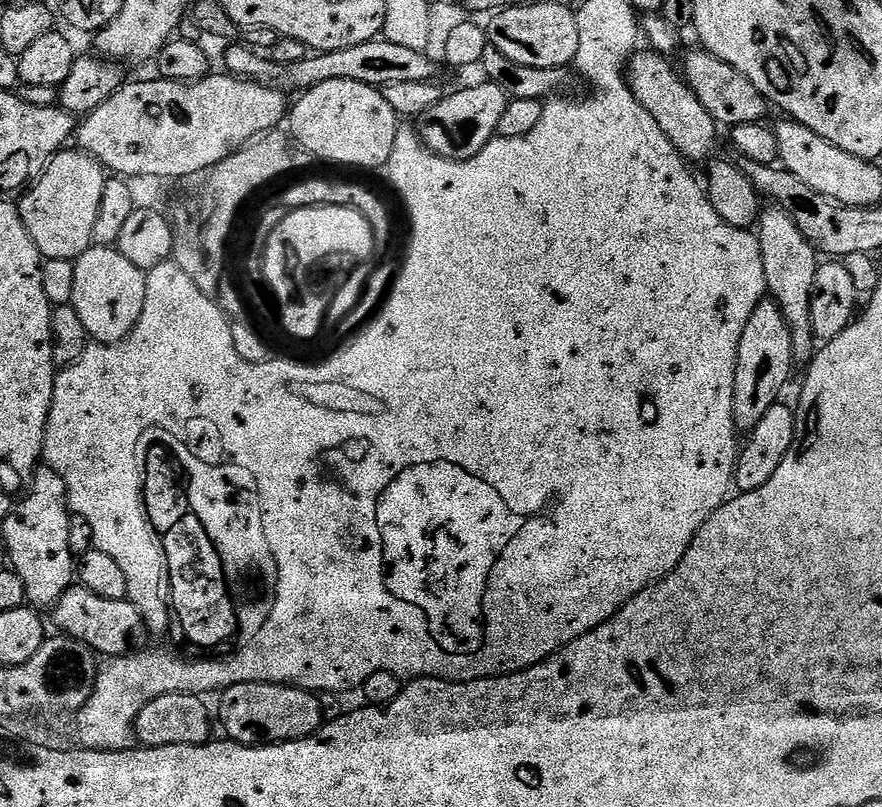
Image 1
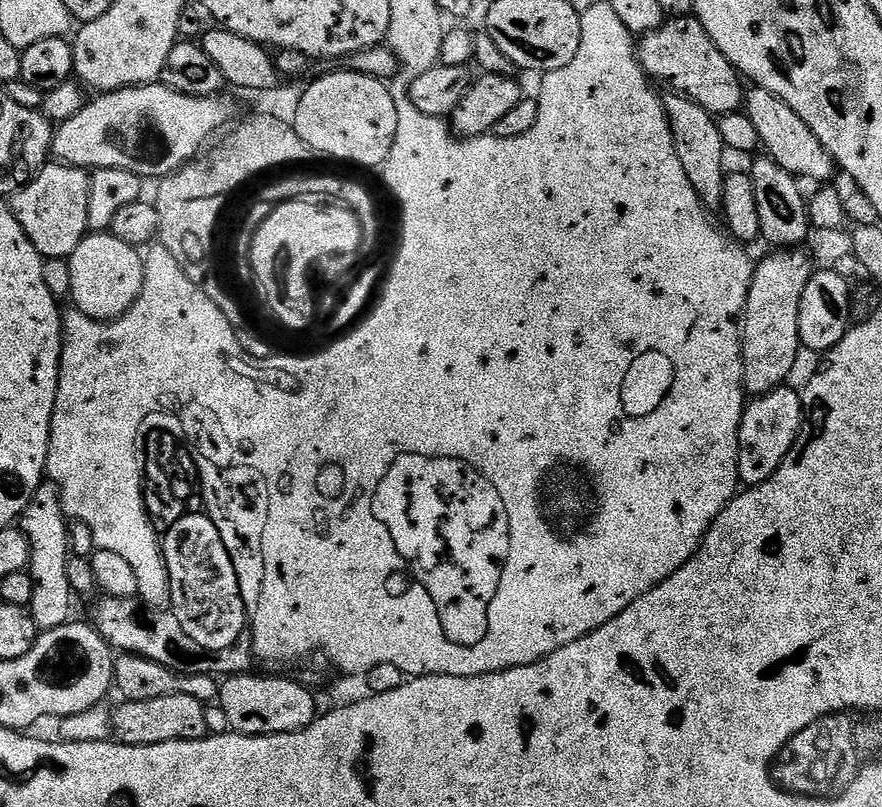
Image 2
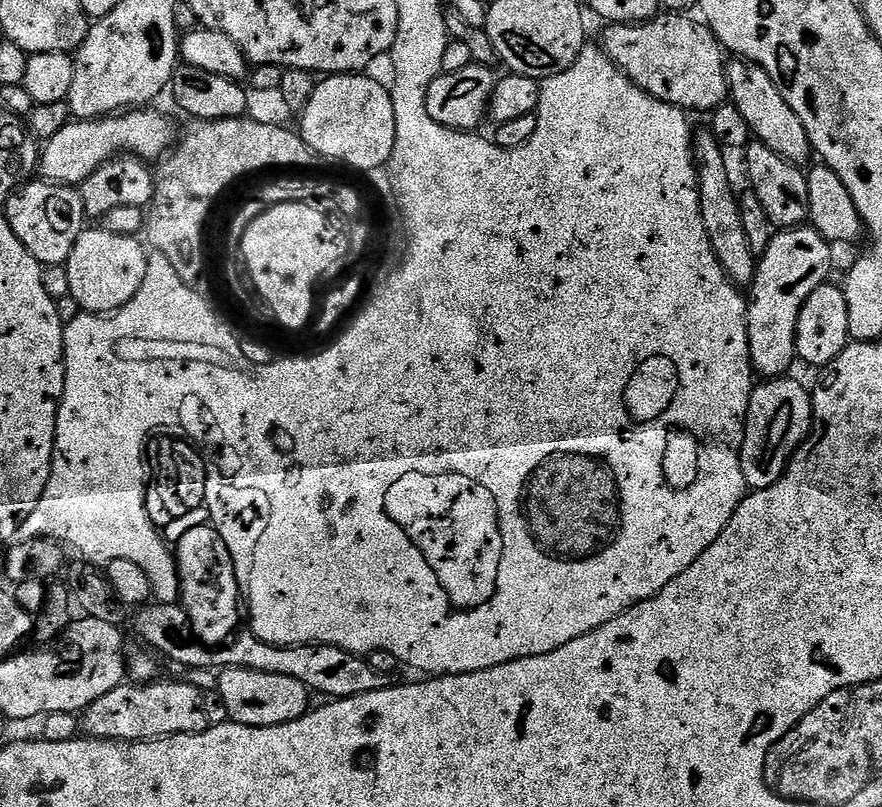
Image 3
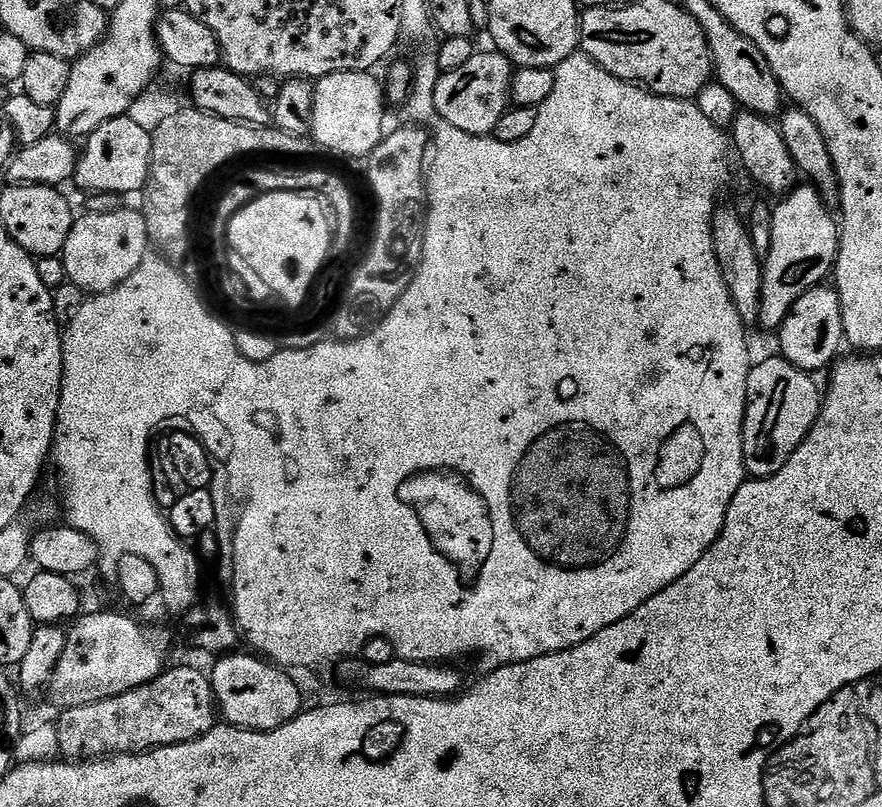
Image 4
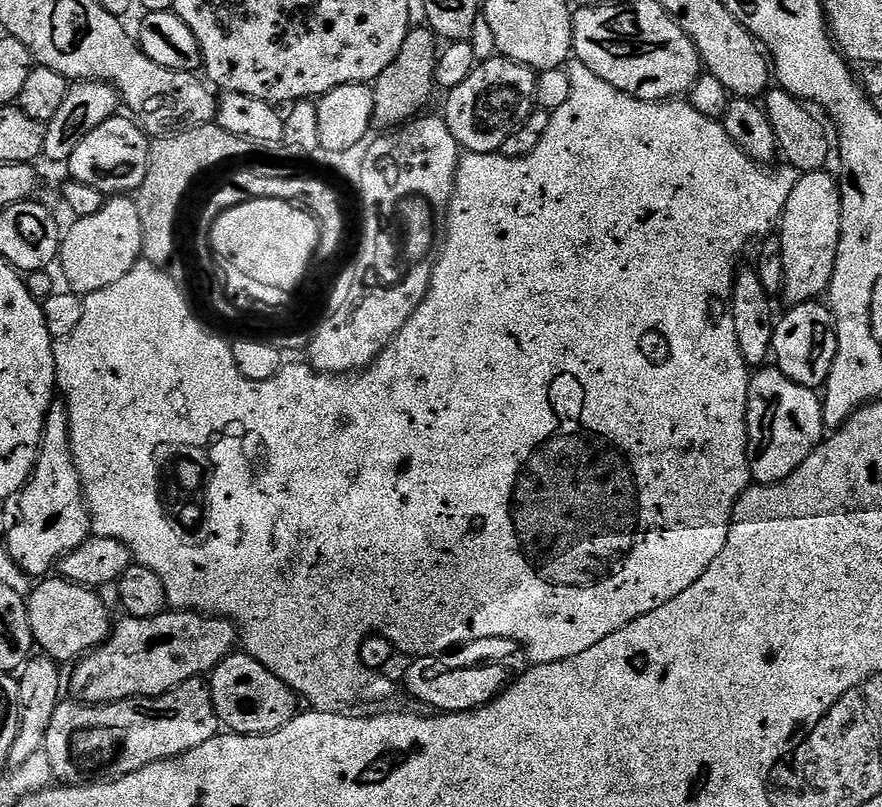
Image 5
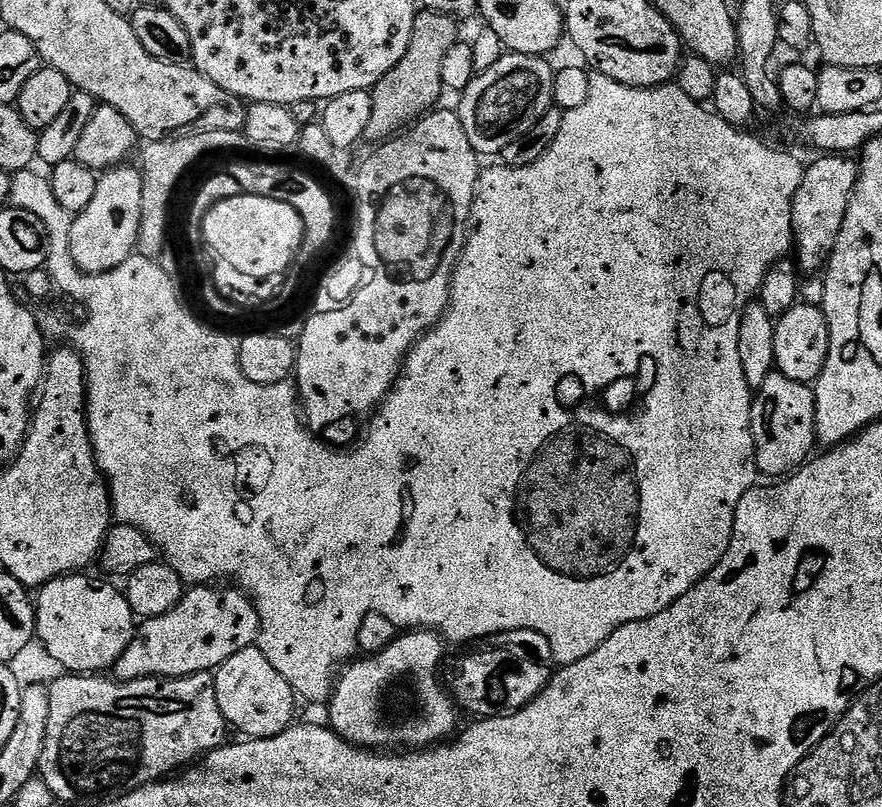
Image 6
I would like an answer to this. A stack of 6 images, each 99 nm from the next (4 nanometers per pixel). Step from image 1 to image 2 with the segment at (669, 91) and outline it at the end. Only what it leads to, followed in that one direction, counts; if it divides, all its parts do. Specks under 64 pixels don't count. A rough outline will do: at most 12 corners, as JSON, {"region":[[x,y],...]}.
{"region":[[663,102],[678,159],[705,209],[723,209],[726,149],[712,113]]}

